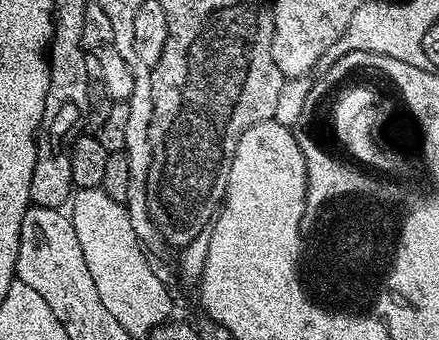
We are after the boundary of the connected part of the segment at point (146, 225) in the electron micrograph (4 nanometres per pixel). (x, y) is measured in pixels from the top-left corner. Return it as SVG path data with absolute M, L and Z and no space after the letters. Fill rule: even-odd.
M133 49L123 52L124 61L132 69L134 85L132 97L128 100L128 125L124 125L124 145L128 157L128 197L124 204L128 217L132 221L132 229L136 229L136 237L143 248L151 252L164 247L164 240L160 229L154 224L150 216L150 202L148 201L148 173L152 169L152 145L150 144L150 130L152 129L152 85L150 84L151 64L136 55ZM151 247L151 248L150 248Z

